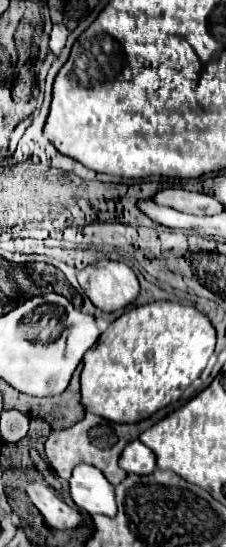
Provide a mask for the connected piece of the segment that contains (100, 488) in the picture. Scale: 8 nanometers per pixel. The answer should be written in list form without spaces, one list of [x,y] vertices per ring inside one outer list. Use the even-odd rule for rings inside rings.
[[[81,464],[73,470],[73,476],[69,480],[69,494],[73,502],[93,514],[113,516],[117,514],[117,502],[115,502],[115,486],[101,474],[101,470]]]

